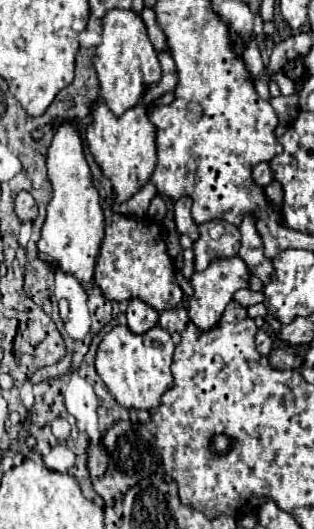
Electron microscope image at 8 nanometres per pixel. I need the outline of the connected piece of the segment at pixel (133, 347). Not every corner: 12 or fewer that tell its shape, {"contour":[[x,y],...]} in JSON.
{"contour":[[113,327],[95,369],[123,409],[153,409],[173,385],[173,341]]}

